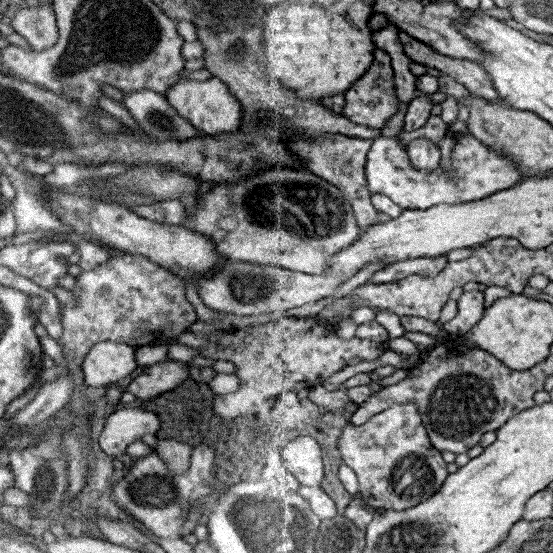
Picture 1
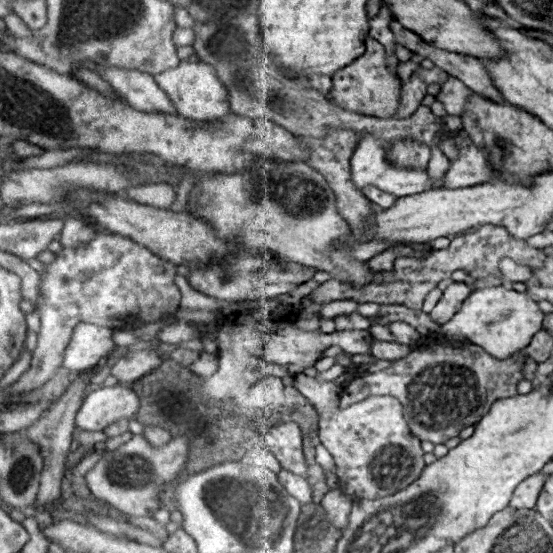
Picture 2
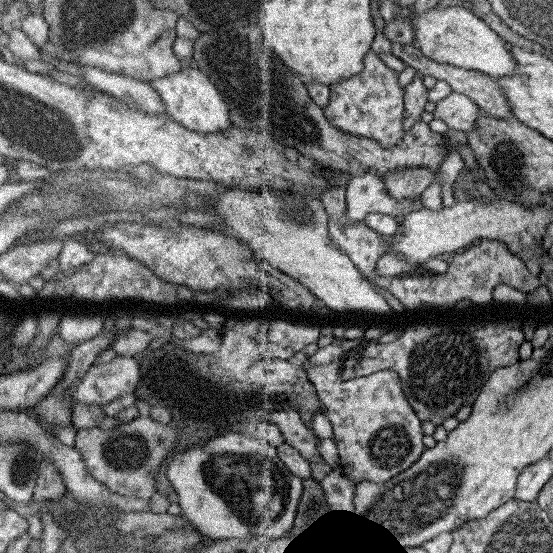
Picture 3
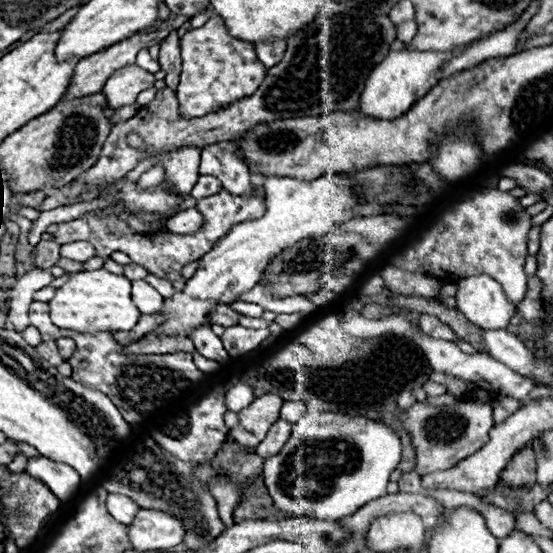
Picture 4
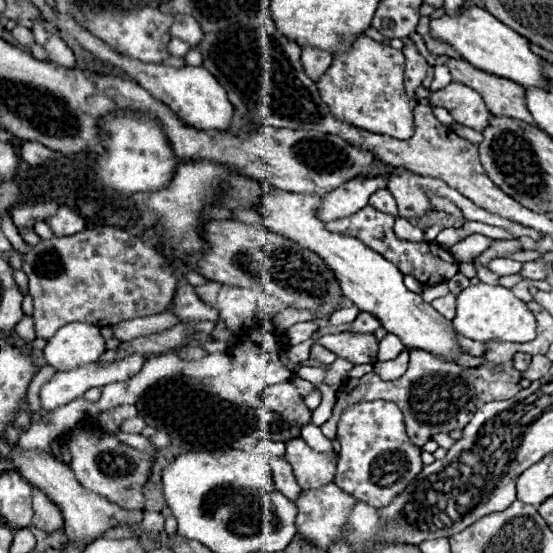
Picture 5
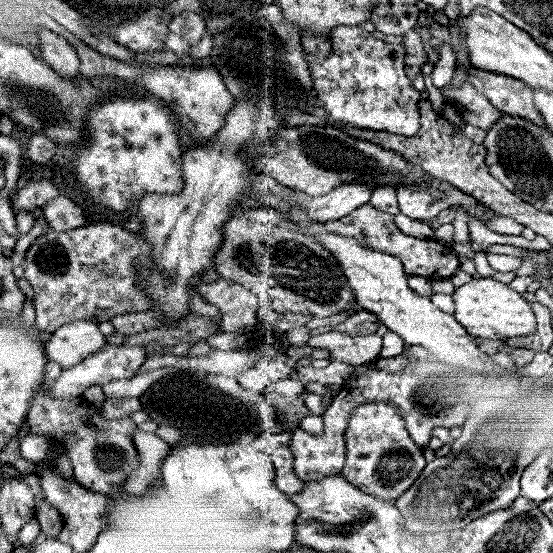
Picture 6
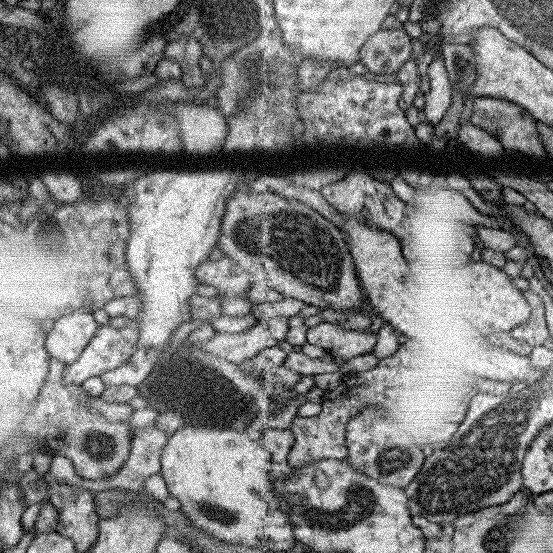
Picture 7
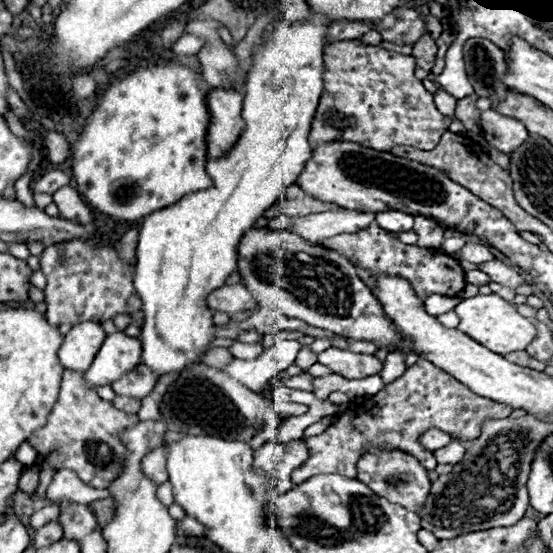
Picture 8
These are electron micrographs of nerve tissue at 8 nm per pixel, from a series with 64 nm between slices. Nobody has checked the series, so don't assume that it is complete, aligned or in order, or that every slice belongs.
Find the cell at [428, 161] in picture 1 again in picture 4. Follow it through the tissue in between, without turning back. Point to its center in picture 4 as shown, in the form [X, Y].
[180, 166]

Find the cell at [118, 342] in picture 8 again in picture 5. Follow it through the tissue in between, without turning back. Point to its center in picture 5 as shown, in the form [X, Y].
[66, 386]

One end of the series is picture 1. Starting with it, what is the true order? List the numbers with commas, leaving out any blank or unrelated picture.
1, 2, 3, 4, 5, 6, 7, 8

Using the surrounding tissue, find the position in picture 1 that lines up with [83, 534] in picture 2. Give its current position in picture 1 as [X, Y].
[104, 552]

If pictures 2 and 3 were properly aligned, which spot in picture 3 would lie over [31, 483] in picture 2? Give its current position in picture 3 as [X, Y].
[31, 471]

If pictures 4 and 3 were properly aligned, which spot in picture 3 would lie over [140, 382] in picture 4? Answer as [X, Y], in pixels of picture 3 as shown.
[456, 357]

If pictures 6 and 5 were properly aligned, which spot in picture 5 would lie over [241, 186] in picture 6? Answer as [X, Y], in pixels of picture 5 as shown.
[239, 189]

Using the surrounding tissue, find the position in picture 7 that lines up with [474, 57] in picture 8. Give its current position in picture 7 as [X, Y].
[454, 67]

